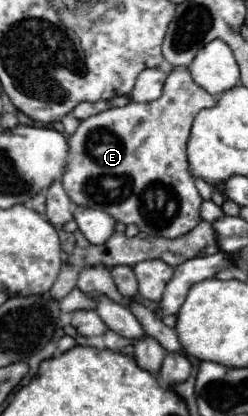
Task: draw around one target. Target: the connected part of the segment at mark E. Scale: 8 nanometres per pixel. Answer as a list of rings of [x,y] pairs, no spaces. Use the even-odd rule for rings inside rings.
[[[172,69],[164,81],[162,97],[152,103],[128,103],[124,107],[108,109],[98,115],[84,119],[76,133],[68,137],[70,153],[66,163],[66,173],[62,175],[62,185],[68,197],[76,205],[96,207],[110,213],[116,221],[136,223],[140,231],[156,237],[180,237],[192,231],[200,223],[200,203],[202,197],[194,185],[194,177],[188,171],[186,141],[190,137],[190,127],[194,117],[216,103],[216,97],[198,87],[188,69]]]

